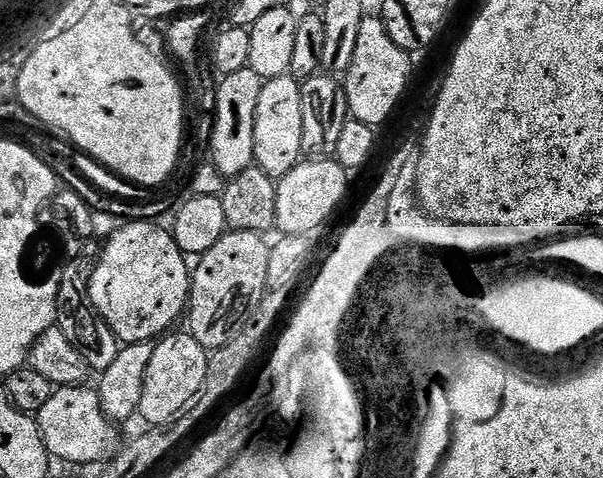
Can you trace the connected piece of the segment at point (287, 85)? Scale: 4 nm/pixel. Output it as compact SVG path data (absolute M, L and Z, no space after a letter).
M290 73L273 77L264 82L261 97L257 97L257 109L253 117L254 166L276 181L285 177L304 158L301 145L301 129L305 117L301 117L301 83Z

